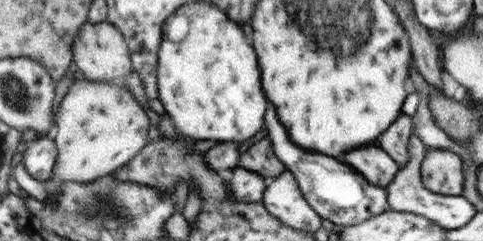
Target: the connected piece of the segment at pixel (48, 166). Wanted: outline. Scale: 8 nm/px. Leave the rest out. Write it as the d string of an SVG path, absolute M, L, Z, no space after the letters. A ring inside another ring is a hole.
M53 135L37 137L23 156L25 168L31 176L42 182L54 179L58 152Z

